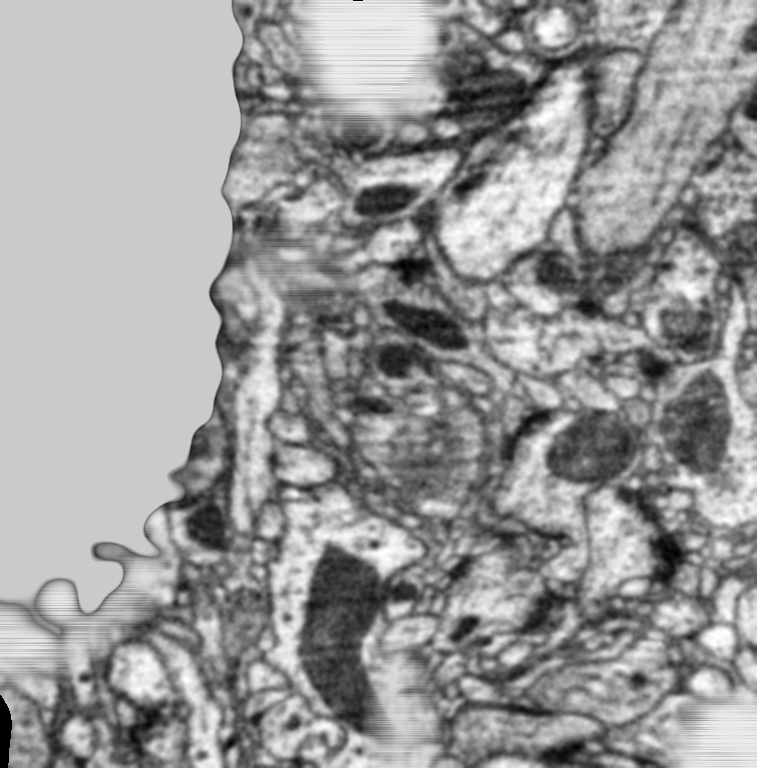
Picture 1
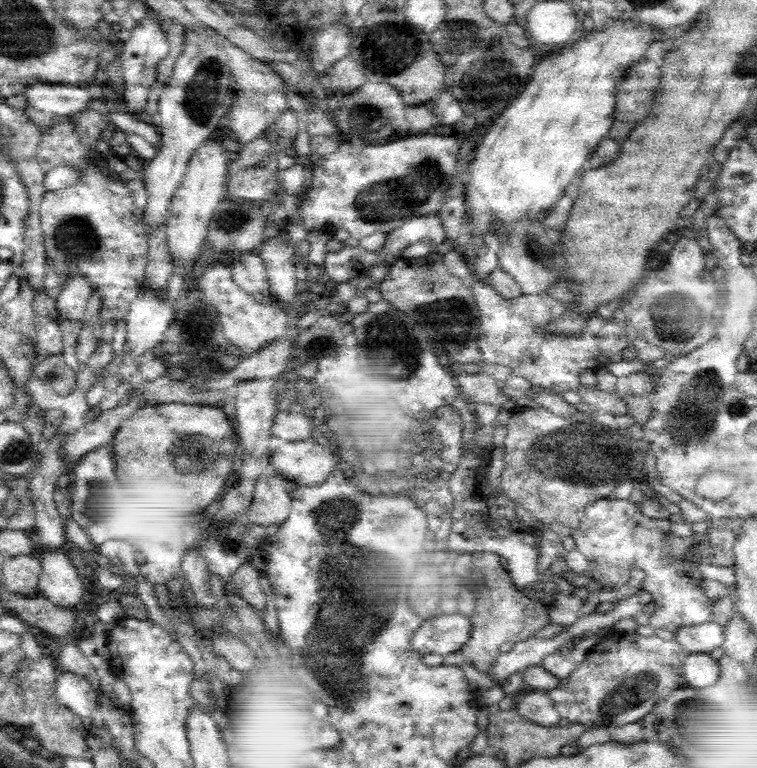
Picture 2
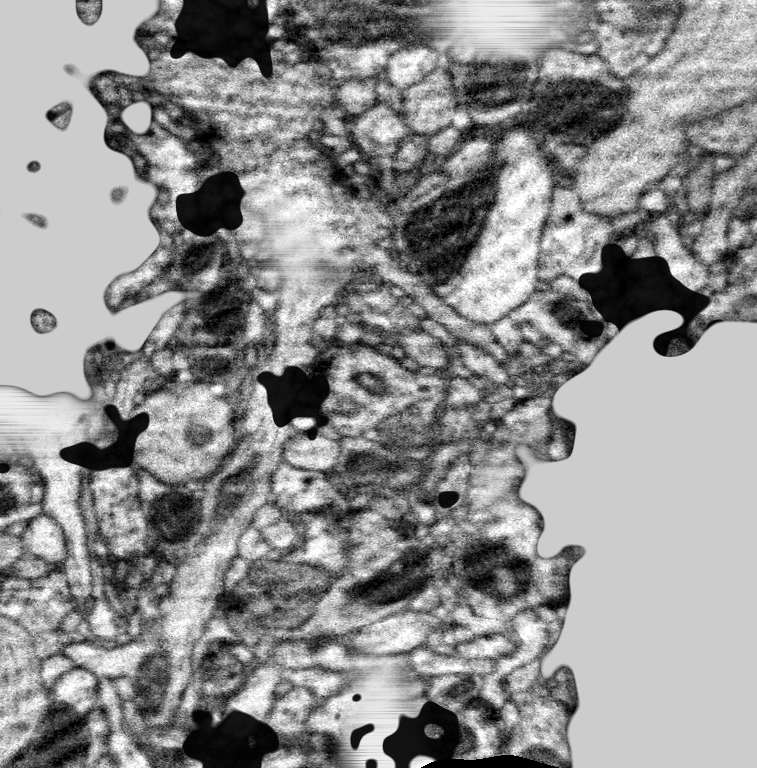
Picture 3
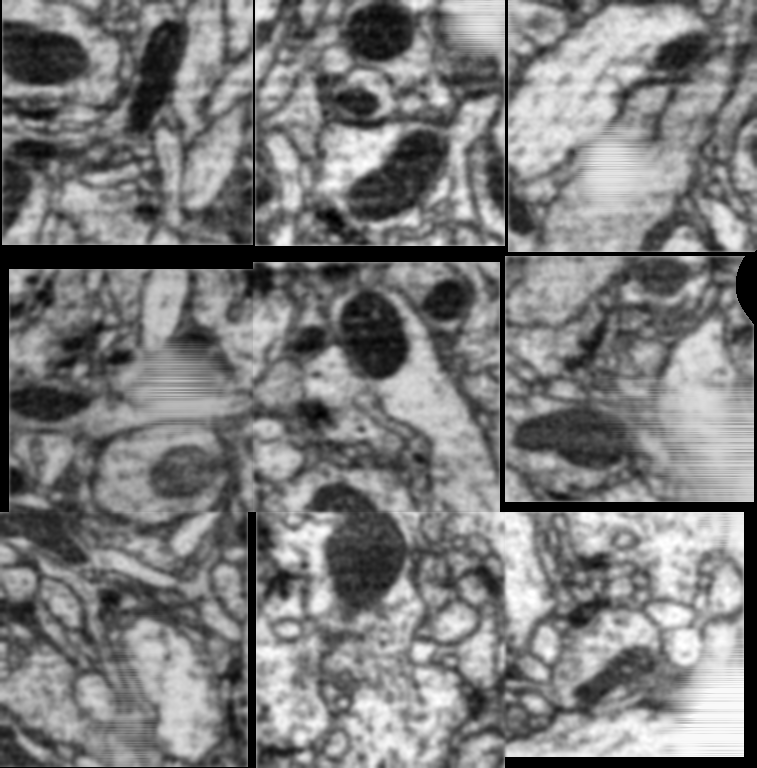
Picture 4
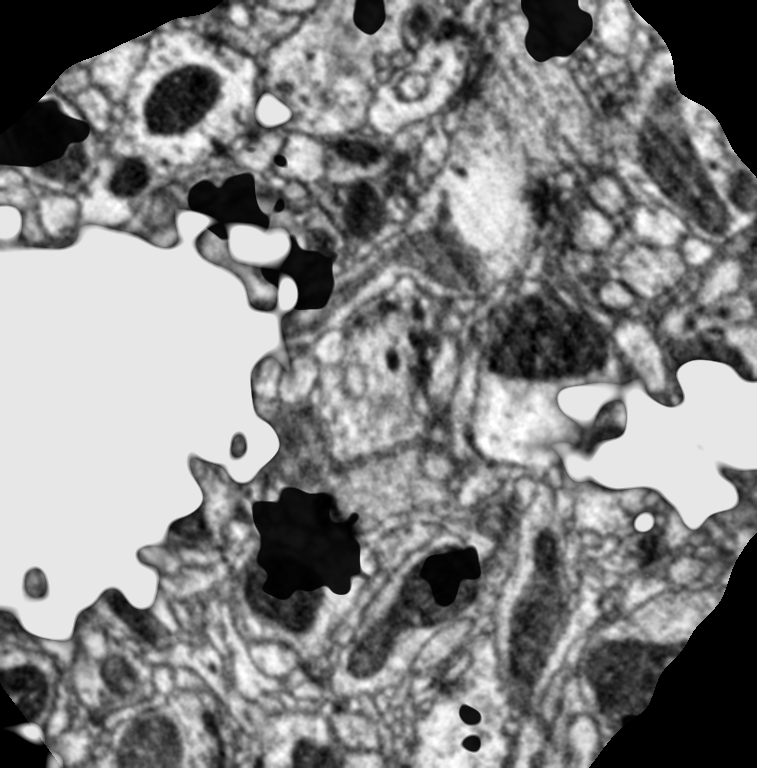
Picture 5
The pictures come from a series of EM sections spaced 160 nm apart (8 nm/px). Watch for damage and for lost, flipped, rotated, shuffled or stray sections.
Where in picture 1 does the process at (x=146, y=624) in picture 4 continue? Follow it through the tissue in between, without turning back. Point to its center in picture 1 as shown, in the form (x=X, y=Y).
(x=138, y=673)

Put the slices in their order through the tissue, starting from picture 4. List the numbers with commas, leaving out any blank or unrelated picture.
4, 2, 1, 3, 5

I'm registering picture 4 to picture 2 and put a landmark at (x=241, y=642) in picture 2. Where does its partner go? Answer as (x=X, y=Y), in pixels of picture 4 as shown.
(x=243, y=632)

